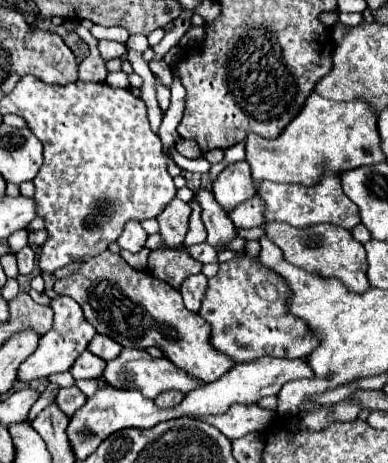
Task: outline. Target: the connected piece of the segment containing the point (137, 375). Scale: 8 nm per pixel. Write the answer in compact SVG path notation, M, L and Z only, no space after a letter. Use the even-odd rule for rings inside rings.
M124 348L118 358L106 364L104 376L110 386L120 390L140 390L148 400L154 400L158 394L168 390L178 390L182 394L188 394L200 386L206 386L204 380L190 376L182 368L174 366L168 358L152 358L146 350L130 350L130 348Z

